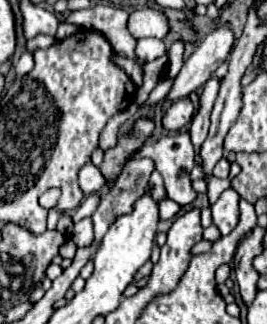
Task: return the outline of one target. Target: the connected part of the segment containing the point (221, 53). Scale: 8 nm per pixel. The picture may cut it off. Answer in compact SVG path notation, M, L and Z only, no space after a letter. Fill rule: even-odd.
M221 26L207 34L205 40L195 48L195 52L185 60L167 98L177 100L189 96L201 84L205 84L213 76L213 72L229 58L233 42L235 34L227 26Z

